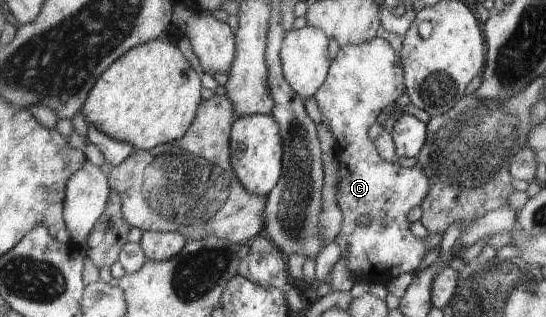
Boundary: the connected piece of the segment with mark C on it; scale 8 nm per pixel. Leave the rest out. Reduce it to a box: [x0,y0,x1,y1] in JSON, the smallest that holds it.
[313,38,442,285]

